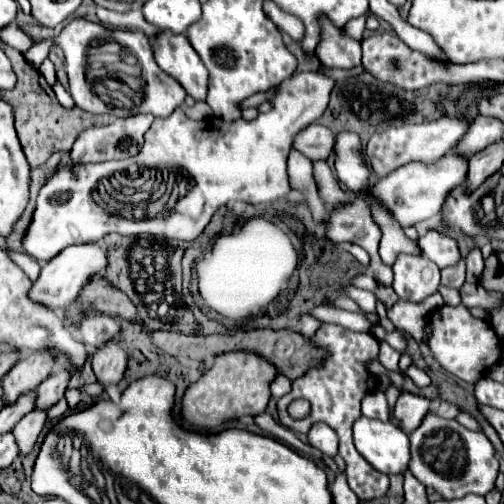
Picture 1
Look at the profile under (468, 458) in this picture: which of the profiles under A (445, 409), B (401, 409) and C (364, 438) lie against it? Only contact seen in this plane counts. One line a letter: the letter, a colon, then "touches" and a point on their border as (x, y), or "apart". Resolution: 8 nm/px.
A: touches (441, 415)
B: touches (421, 421)
C: touches (409, 450)

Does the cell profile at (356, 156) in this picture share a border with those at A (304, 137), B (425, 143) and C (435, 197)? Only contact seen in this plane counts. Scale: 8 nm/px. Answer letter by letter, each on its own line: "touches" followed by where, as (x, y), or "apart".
A: touches (335, 142)
B: touches (368, 165)
C: touches (367, 191)

